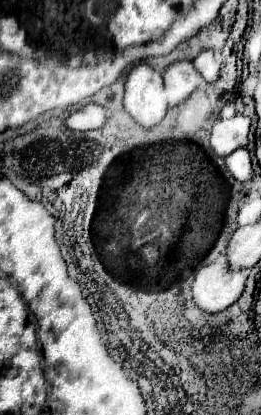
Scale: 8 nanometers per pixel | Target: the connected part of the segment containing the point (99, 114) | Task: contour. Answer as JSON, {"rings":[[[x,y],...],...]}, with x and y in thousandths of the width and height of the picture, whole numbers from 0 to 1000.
{"rings":[[[341,248],[341,253],[280,267],[249,287],[249,301],[264,311],[287,311],[287,316],[341,316],[341,311],[395,306],[410,292],[418,292],[418,277],[410,277],[402,258],[364,253],[364,248]]]}

